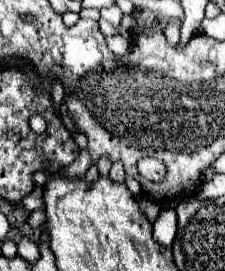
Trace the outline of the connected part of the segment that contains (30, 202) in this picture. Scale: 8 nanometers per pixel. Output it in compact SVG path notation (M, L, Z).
M33 188L33 192L31 194L27 194L23 200L21 200L21 204L23 204L23 208L27 210L27 212L33 212L33 210L39 210L39 208L43 208L43 196L41 196L41 190L43 188Z

